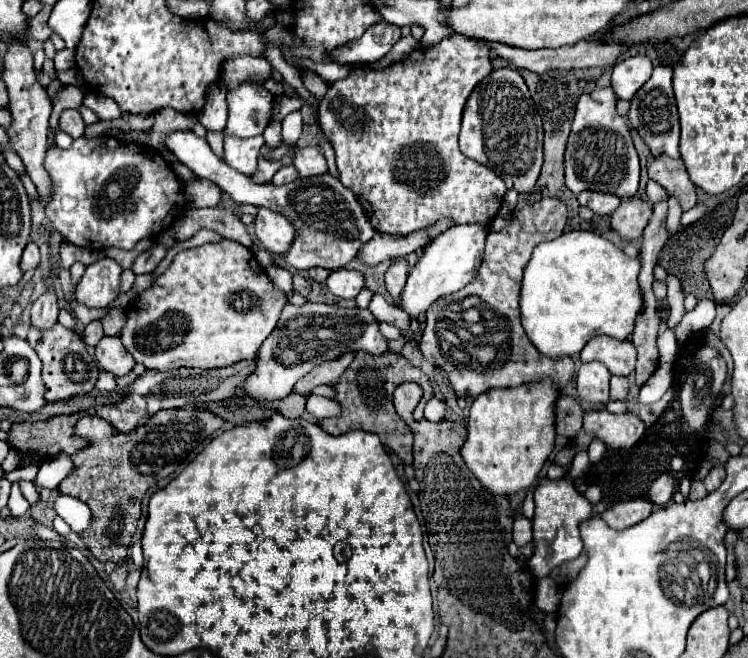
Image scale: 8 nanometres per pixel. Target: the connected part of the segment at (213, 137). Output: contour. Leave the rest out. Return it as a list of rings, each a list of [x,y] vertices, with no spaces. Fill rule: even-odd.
[[[207,132],[207,142],[209,142],[211,150],[213,150],[219,158],[223,158],[223,134],[221,134],[221,132],[219,132],[219,134]]]

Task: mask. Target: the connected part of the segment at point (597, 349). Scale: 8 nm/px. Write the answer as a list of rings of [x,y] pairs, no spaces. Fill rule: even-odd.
[[[609,336],[591,338],[581,350],[581,362],[601,362],[615,376],[629,376],[635,370],[635,346],[629,340]]]

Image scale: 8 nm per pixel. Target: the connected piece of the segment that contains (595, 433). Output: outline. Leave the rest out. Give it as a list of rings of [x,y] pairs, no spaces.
[[[591,408],[583,416],[585,434],[603,440],[611,450],[629,450],[645,432],[635,414],[611,414],[603,408]]]

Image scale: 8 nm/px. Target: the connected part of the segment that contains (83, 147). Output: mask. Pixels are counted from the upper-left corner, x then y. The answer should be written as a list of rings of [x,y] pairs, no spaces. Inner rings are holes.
[[[81,136],[67,150],[61,150],[59,146],[49,148],[45,168],[55,186],[53,198],[47,206],[47,218],[67,242],[79,248],[103,250],[115,246],[121,250],[131,250],[139,240],[167,230],[183,206],[183,184],[177,180],[171,164],[163,158],[163,154],[145,148],[143,144],[119,142],[113,136]]]

